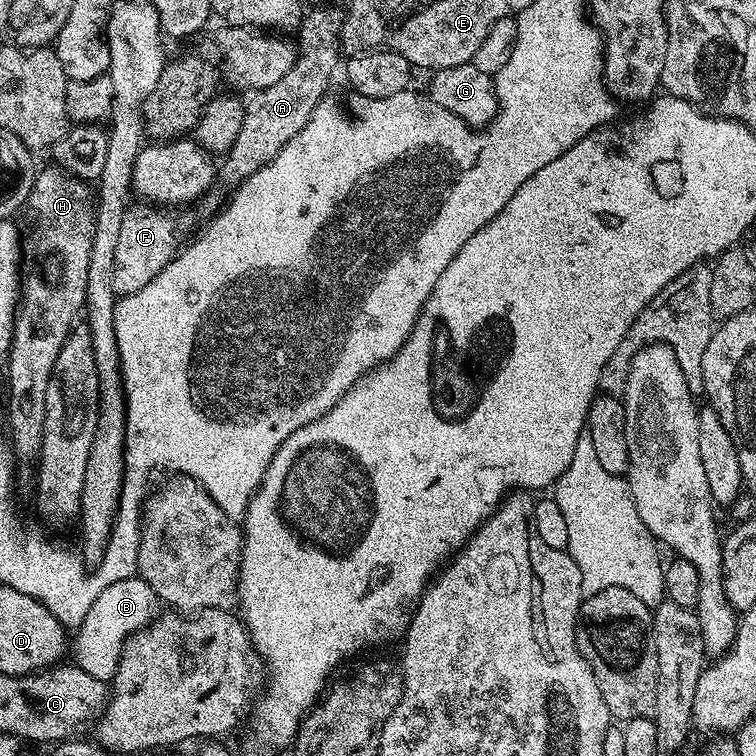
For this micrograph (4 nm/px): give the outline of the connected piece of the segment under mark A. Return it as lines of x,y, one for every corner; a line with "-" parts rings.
320,6
305,13
298,29
301,40
298,40
299,54
294,66
285,77
255,93
252,100
245,103
238,137
218,168
219,183
229,188
239,187
242,181
252,177
262,166
271,164
274,157
280,154
282,146
309,121
310,114
327,95
326,90
339,62
341,65
340,44
345,19
345,11
334,6

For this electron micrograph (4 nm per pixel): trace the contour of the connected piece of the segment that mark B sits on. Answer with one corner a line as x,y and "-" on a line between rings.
139,575
131,576
125,580
113,580
102,594
94,598
94,606
86,614
86,618
80,621
80,627
75,629
74,636
76,641
71,641
70,652
73,652
74,663
82,670
94,674
94,678
108,682
111,681
112,675
116,672
116,667
120,661
120,655
124,653
124,643
132,637
135,632
142,630
150,621
154,619
158,612
158,601
154,590
141,580

